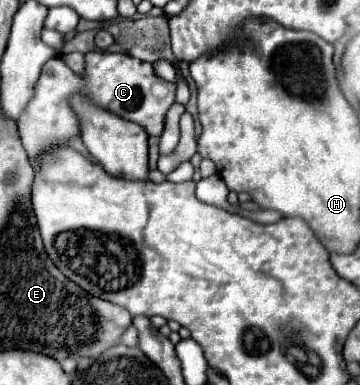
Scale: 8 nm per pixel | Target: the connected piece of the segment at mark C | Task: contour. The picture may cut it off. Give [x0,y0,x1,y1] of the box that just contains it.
[19,52,175,168]

